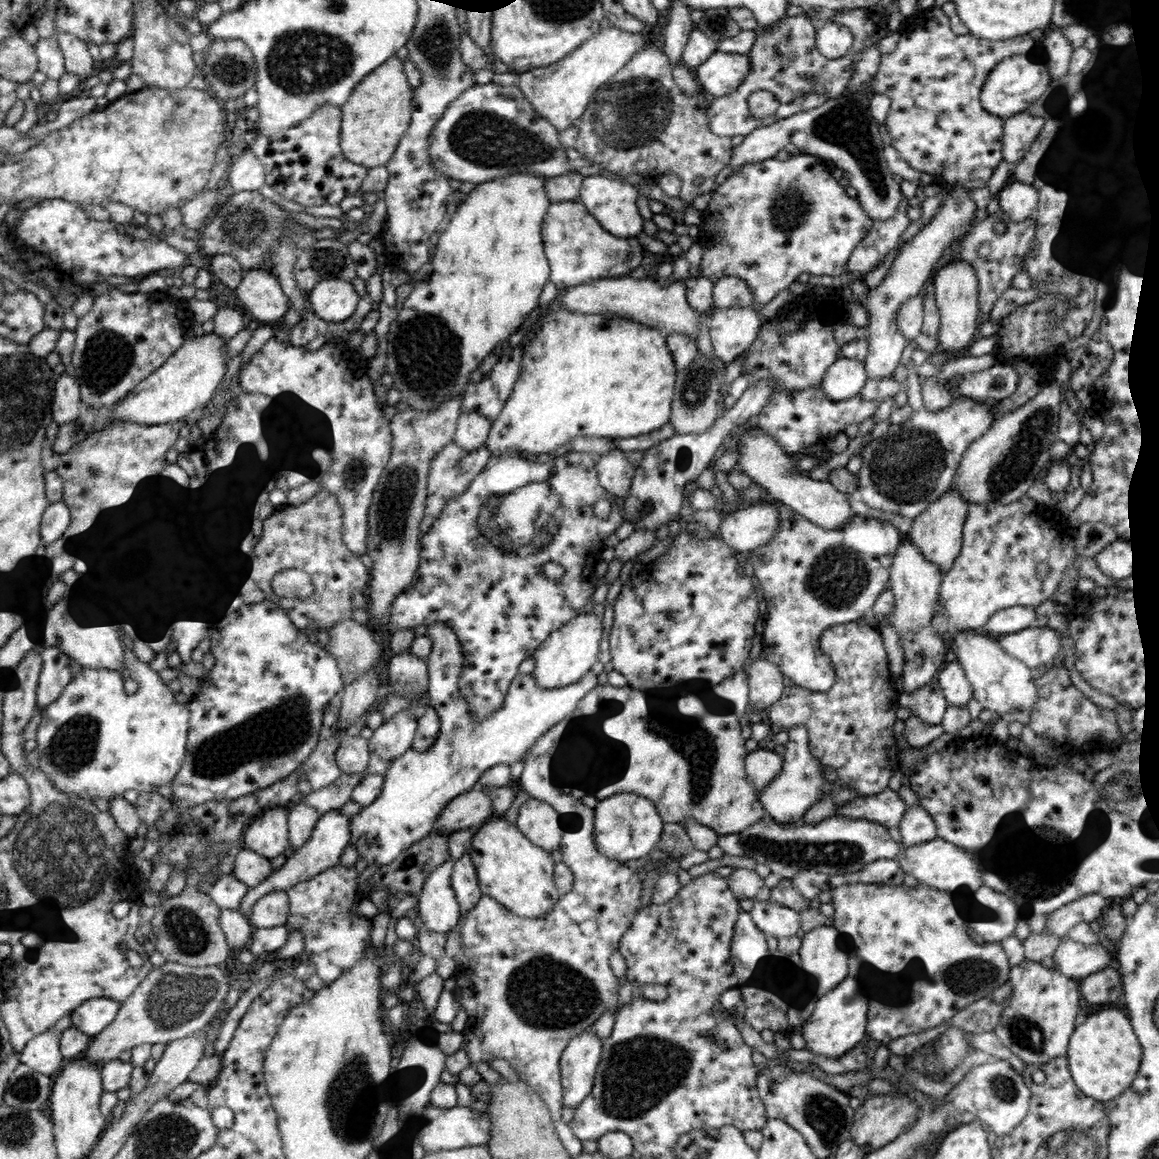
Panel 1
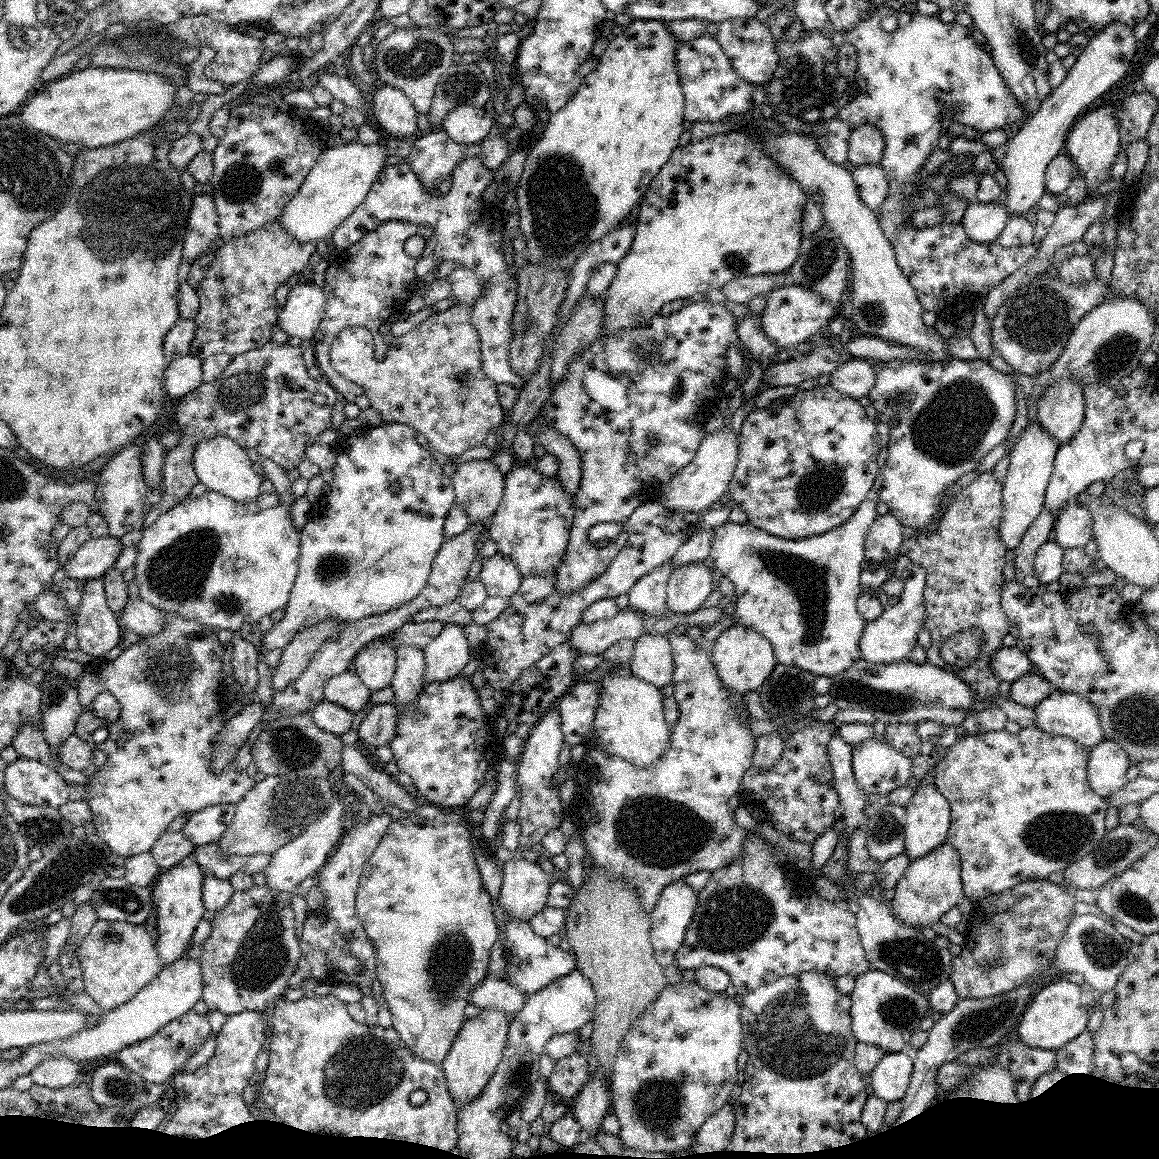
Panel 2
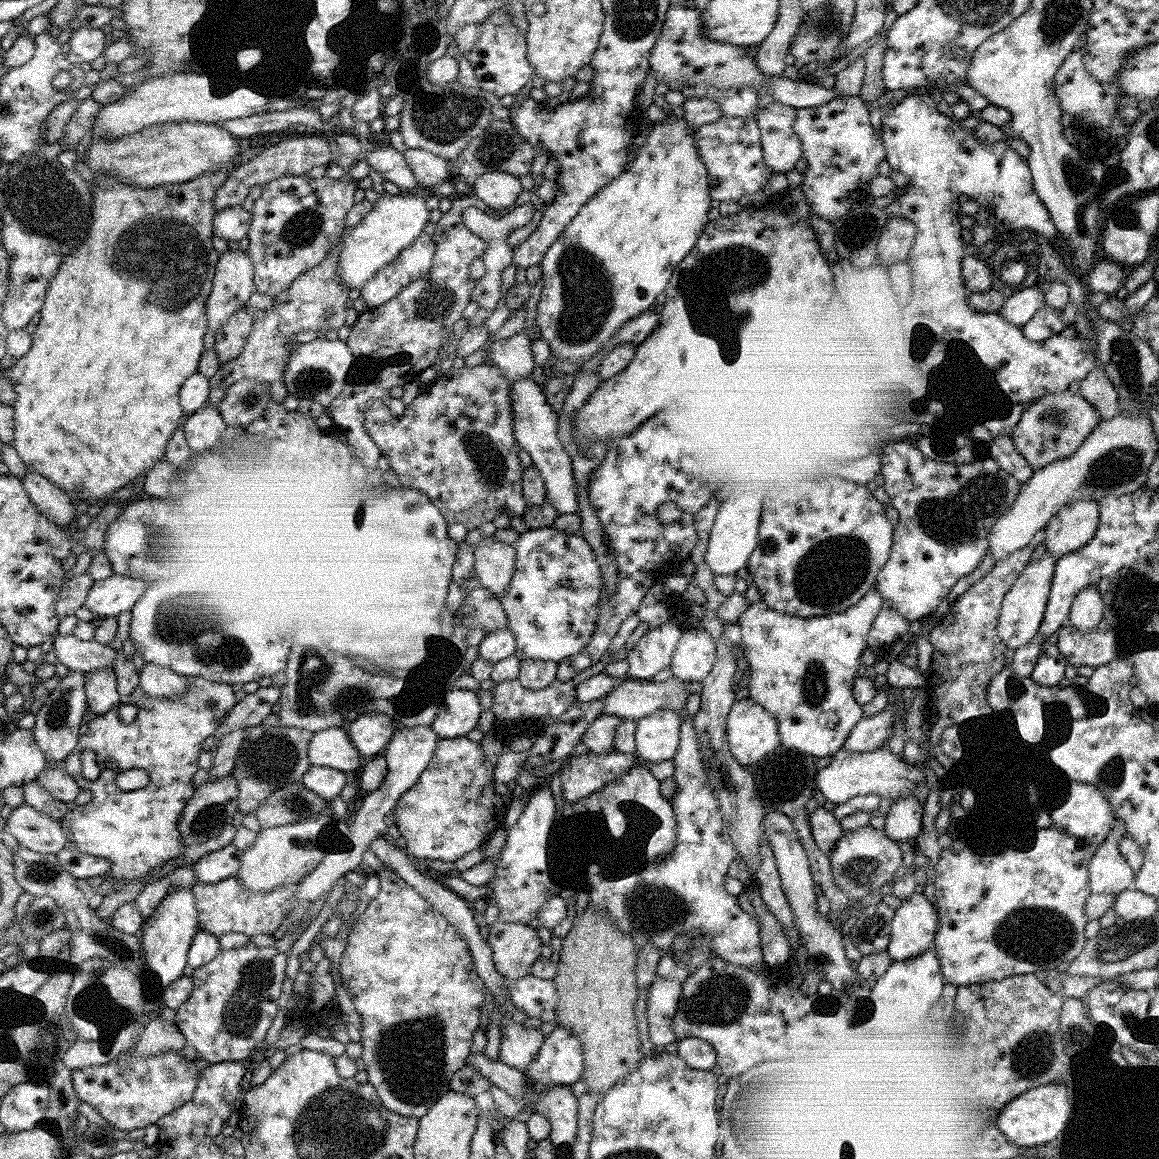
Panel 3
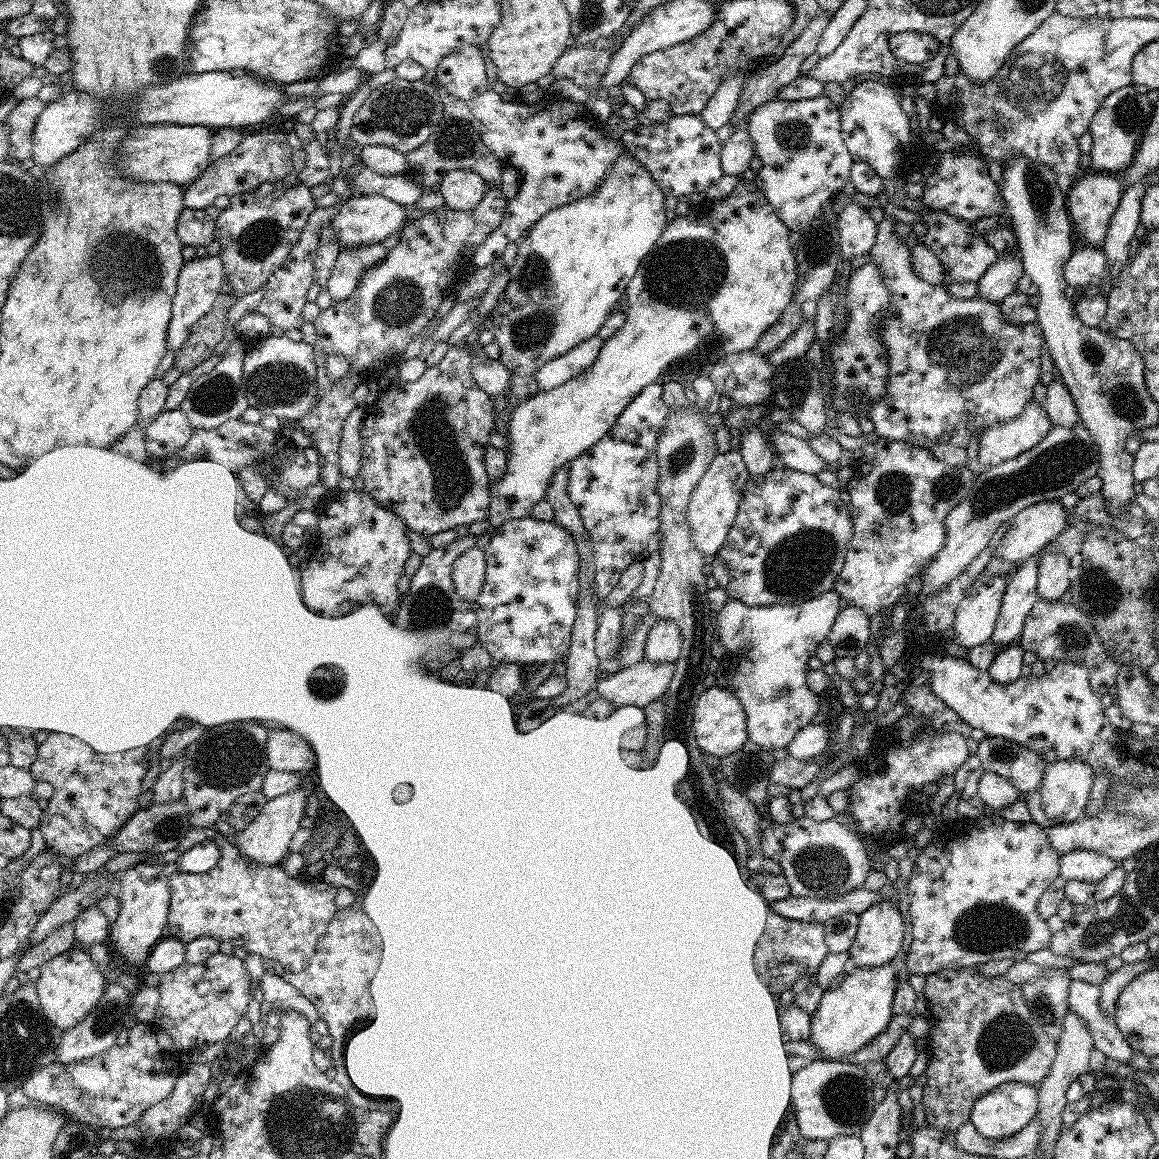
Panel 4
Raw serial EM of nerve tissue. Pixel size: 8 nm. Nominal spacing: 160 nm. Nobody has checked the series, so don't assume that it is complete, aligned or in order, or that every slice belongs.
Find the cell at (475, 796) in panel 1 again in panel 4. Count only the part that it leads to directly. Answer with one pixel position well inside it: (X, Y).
(635, 687)

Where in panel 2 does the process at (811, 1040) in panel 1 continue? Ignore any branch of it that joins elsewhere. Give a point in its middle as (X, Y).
(932, 885)

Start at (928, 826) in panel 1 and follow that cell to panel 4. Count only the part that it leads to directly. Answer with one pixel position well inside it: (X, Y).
(995, 792)

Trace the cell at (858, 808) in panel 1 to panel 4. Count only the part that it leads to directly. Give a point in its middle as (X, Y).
(1024, 769)

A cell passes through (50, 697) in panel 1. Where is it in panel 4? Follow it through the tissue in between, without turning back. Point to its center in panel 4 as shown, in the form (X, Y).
(235, 445)

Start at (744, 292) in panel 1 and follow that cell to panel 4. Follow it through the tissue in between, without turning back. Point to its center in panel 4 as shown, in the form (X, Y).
(858, 230)

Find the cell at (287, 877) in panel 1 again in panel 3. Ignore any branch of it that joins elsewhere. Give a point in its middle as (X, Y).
(460, 712)

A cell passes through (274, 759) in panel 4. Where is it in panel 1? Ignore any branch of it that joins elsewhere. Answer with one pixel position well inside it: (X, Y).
(250, 866)

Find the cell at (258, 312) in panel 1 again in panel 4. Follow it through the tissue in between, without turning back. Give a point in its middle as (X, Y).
(384, 160)

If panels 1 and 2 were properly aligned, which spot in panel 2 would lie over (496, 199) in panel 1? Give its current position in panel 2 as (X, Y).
(638, 32)

